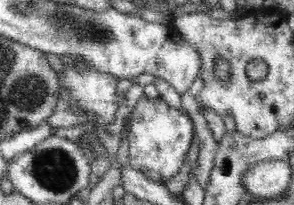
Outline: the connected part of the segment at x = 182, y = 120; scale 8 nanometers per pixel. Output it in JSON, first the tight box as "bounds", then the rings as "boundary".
{"bounds":[128,95,195,181],"boundary":[[[143,95],[130,119],[128,141],[131,167],[141,171],[141,173],[144,170],[155,171],[163,176],[164,181],[177,175],[195,134],[192,121],[184,111],[170,107],[160,96],[150,99]]]}

